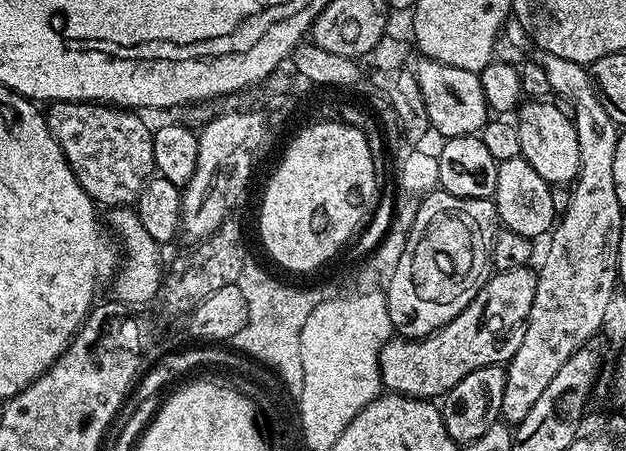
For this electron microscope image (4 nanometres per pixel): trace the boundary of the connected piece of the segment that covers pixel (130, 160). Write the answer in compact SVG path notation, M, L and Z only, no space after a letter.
M88 101L50 103L44 116L79 185L93 198L94 204L112 209L136 200L155 171L153 131L136 110Z

